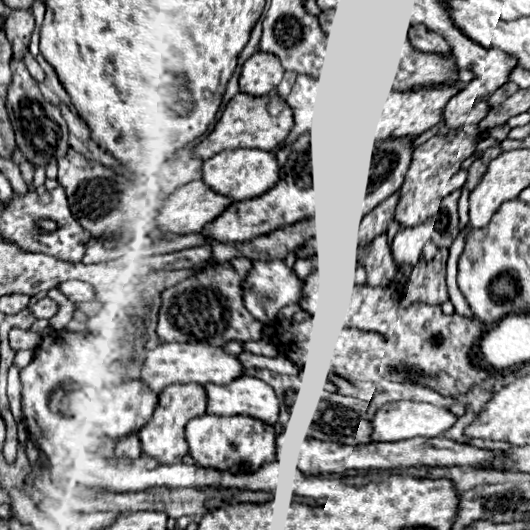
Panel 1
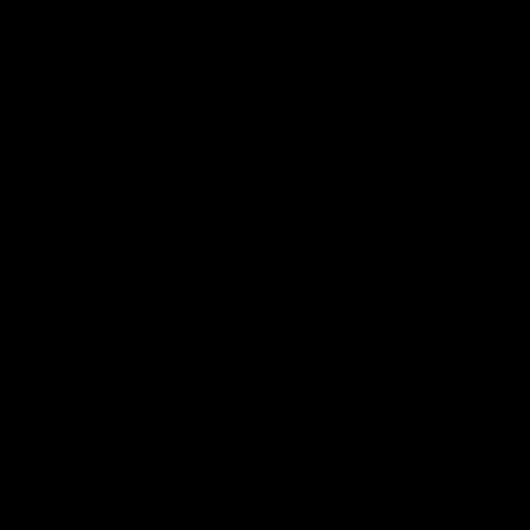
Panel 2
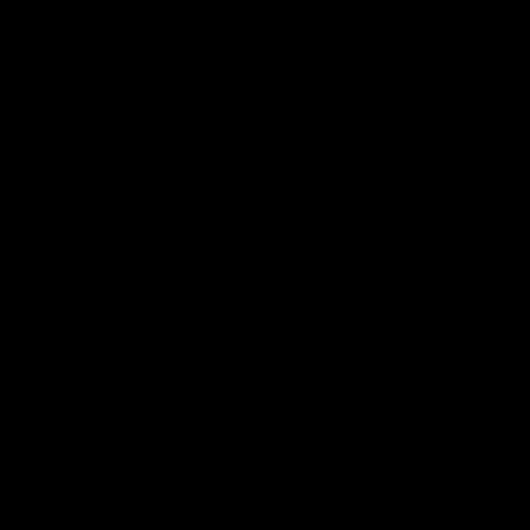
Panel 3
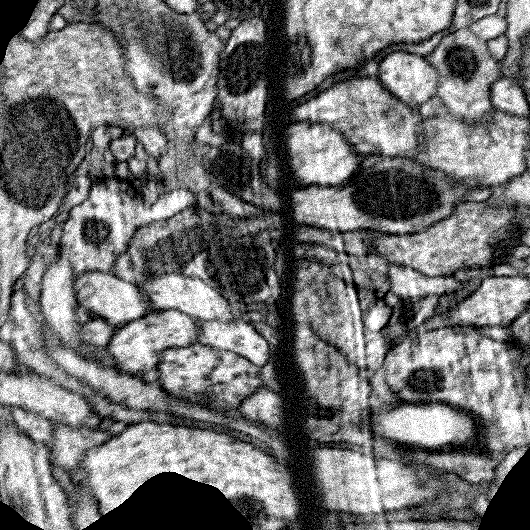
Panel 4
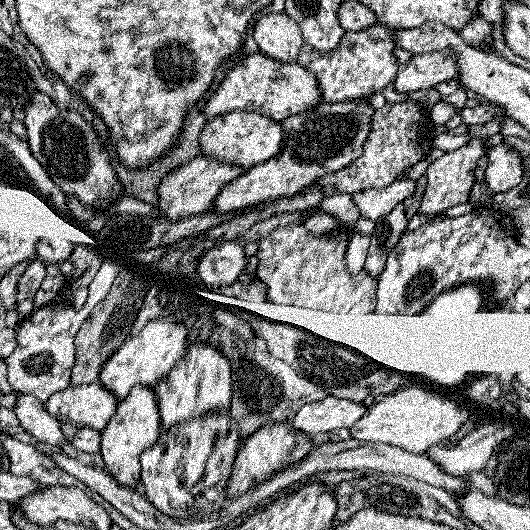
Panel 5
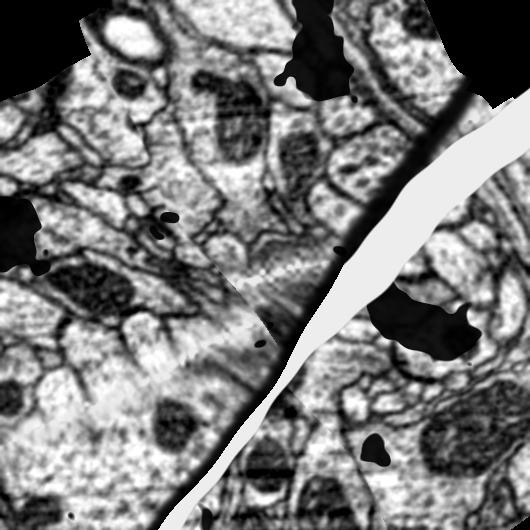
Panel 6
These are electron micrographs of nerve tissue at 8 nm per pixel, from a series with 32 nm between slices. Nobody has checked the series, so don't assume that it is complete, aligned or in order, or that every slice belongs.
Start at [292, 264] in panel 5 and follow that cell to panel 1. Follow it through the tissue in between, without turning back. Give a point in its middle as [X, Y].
[388, 312]

